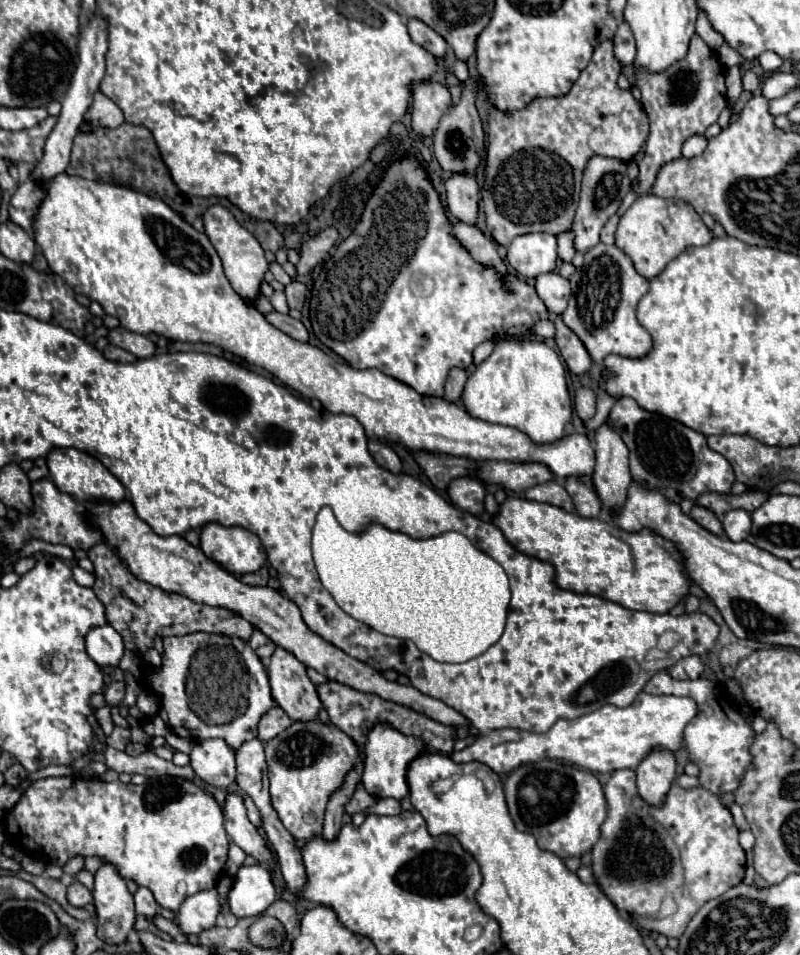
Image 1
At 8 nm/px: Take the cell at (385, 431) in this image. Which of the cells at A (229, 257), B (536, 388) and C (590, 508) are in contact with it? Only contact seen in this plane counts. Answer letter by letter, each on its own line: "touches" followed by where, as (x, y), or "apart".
A: touches (223, 271)
B: touches (512, 427)
C: touches (576, 476)

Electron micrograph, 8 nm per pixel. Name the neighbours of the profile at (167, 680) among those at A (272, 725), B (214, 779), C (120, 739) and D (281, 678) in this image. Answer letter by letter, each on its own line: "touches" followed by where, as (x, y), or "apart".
A: touches (260, 718)
B: touches (219, 738)
C: apart
D: touches (269, 684)

